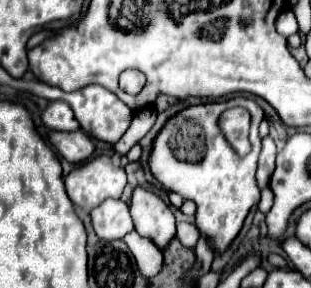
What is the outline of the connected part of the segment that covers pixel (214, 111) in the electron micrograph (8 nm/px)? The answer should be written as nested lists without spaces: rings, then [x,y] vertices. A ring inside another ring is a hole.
[[[233,97],[233,99],[225,99],[219,103],[205,103],[205,105],[189,105],[165,123],[165,127],[155,135],[151,151],[149,151],[147,165],[149,165],[153,179],[159,183],[159,189],[163,193],[179,193],[181,197],[187,197],[197,205],[197,215],[195,215],[197,229],[201,231],[201,235],[209,237],[215,243],[217,253],[221,253],[229,247],[229,243],[241,231],[249,209],[259,203],[259,187],[255,181],[255,169],[257,169],[257,155],[261,151],[261,139],[257,133],[261,119],[263,119],[263,109],[257,105],[257,101],[253,101],[249,97]],[[237,105],[245,107],[251,113],[251,135],[249,135],[251,151],[245,157],[239,157],[235,153],[235,149],[229,145],[229,141],[223,137],[223,131],[219,129],[219,115],[225,109],[237,107]]]

